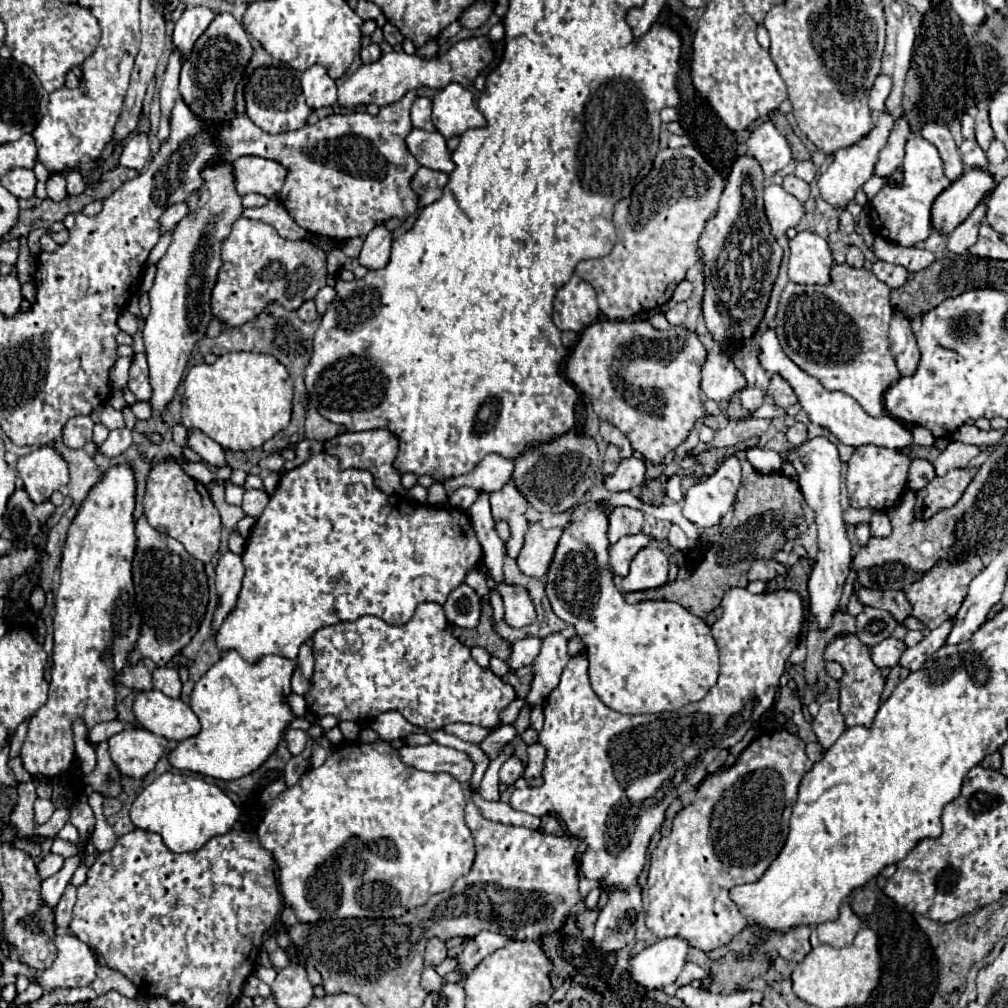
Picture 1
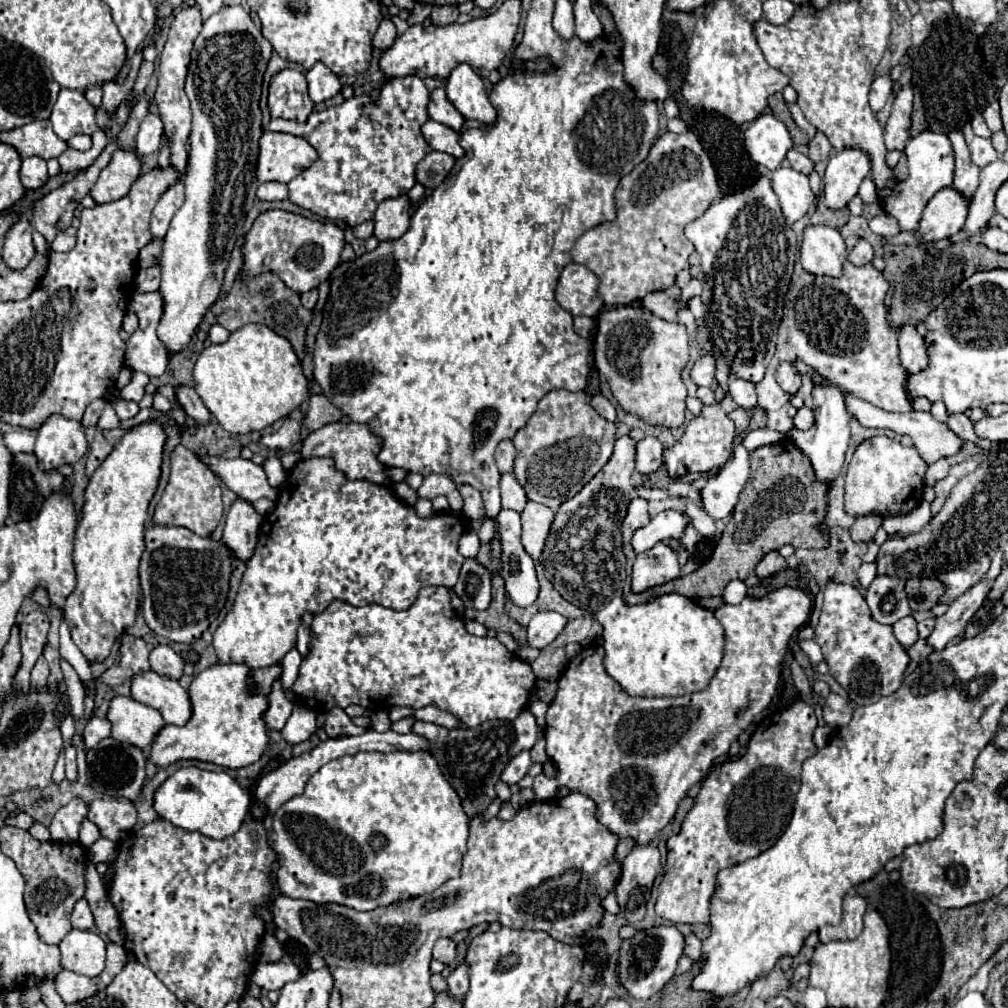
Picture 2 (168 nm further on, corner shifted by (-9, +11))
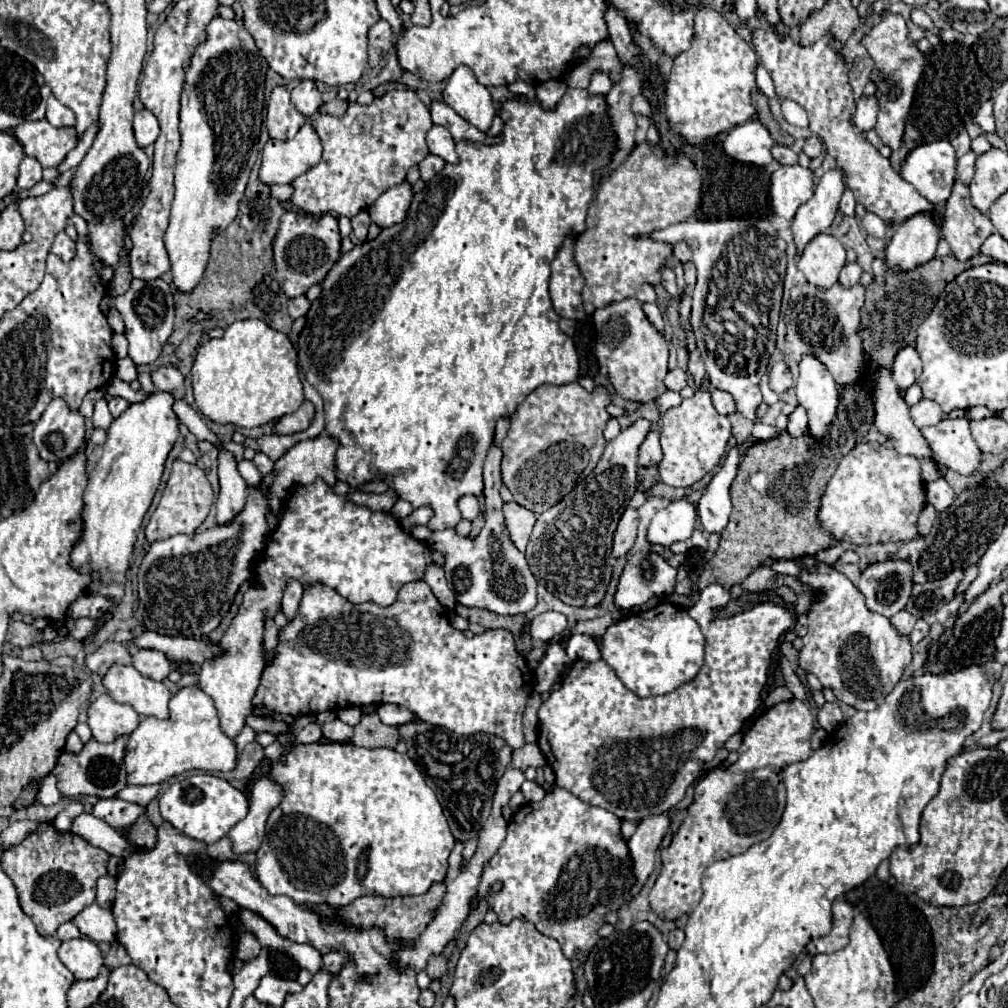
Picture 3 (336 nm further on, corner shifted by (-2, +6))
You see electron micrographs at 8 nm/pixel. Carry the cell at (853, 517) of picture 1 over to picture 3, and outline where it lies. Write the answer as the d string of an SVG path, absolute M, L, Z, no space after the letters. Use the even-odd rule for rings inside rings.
M837 544L837 546L833 546L833 548L825 548L825 550L817 552L815 558L817 558L819 562L823 562L823 564L829 564L829 562L835 562L841 554L843 554L843 550L841 550L841 546Z

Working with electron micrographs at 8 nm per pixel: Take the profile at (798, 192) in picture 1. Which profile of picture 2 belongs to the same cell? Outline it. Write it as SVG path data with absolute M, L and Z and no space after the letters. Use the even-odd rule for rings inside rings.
M794 149L788 151L786 159L790 161L790 167L792 167L792 169L796 169L796 171L800 171L800 173L804 173L804 175L810 175L812 169L814 169L814 163L812 163L806 155L802 155L802 153L794 151Z

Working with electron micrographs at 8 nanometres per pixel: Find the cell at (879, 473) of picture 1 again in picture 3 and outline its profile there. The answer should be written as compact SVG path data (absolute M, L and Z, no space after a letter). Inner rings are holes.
M859 442L841 458L817 512L821 528L835 540L855 546L877 542L907 542L917 536L917 518L925 506L921 462L901 456L879 442Z

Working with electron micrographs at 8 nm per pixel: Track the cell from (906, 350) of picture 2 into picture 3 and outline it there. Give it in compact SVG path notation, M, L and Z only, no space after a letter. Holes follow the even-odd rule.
M913 346L899 350L893 364L893 380L899 390L907 390L921 376L921 358Z

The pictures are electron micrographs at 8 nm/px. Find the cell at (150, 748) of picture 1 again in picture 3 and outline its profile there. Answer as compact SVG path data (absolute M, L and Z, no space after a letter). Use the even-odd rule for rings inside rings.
M101 694L87 708L87 724L97 742L113 742L117 736L131 734L139 724L139 714L129 704L115 702Z

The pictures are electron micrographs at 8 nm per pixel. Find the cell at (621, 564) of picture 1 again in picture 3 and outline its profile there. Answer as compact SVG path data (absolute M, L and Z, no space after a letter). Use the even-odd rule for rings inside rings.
M687 498L673 500L667 508L655 514L647 538L651 544L671 546L673 542L691 538L695 530L695 520L697 520L695 504L691 504Z

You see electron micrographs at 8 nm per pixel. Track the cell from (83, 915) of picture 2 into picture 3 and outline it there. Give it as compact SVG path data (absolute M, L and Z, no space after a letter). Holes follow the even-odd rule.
M65 922L65 924L61 924L61 926L57 928L55 936L57 936L59 940L73 940L73 938L79 938L81 932L79 932L79 928L77 928L73 922Z

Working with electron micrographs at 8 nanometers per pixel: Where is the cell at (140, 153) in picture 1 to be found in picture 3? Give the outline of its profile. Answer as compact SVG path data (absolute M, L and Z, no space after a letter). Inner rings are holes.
M137 110L135 112L135 118L133 118L133 130L135 130L135 140L141 148L153 144L157 138L159 138L159 122L157 118L153 116L153 112L149 110Z

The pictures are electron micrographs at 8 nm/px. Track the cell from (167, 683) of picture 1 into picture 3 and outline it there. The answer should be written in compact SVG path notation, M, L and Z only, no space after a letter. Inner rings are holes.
M137 650L133 654L133 666L139 674L151 680L165 680L171 672L171 662L165 658L163 652L157 650Z

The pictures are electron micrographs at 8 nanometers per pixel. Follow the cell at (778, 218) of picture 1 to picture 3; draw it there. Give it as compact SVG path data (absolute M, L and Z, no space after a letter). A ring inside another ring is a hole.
M801 164L779 166L771 176L773 214L791 220L801 204L813 196L813 172Z

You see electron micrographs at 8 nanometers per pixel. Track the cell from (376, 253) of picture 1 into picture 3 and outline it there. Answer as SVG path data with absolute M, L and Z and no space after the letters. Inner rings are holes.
M405 180L405 182L397 184L397 186L385 190L377 198L377 202L369 208L369 216L381 228L393 226L393 224L397 224L397 222L401 222L405 218L411 200L413 200L413 188Z

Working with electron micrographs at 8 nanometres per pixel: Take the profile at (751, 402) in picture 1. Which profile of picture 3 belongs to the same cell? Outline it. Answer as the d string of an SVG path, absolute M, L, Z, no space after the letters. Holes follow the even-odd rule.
M713 390L713 392L711 392L711 400L713 400L713 406L715 406L715 410L717 410L719 414L729 416L729 414L735 412L735 400L733 400L727 392L723 392L723 390Z

